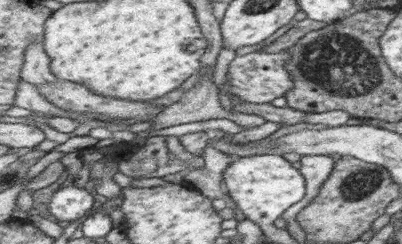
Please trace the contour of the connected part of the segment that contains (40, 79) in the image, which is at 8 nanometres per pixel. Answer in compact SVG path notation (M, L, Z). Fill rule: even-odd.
M35 40L27 48L25 64L22 68L21 79L35 87L56 81L57 77L51 72L51 59L46 53L43 40Z

